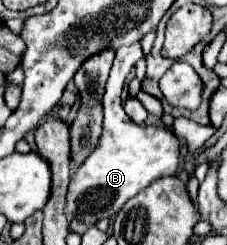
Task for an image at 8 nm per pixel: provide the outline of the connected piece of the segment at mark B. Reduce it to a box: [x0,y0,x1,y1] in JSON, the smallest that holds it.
[66,42,180,226]

